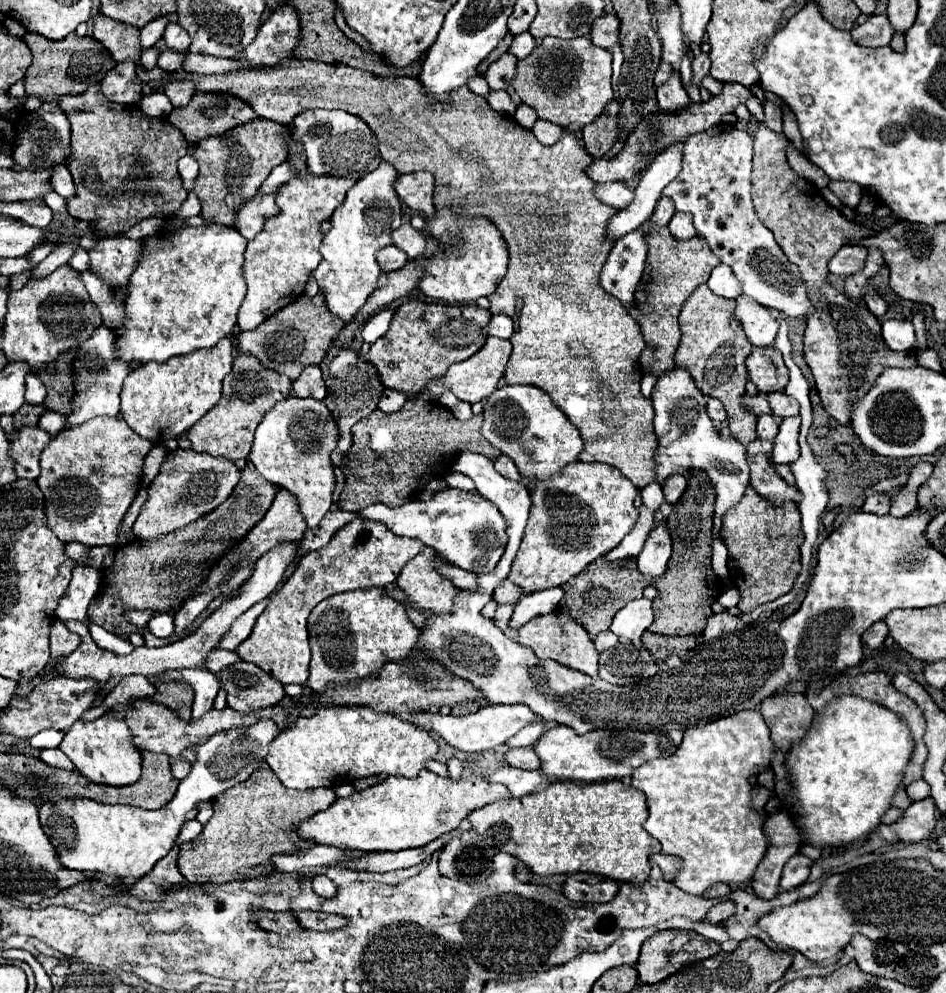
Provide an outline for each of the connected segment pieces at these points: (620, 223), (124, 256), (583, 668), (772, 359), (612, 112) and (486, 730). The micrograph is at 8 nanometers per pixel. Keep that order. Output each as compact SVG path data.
M683 142L679 146L667 148L655 162L651 162L639 180L639 186L635 188L635 200L631 206L619 210L611 222L609 222L609 238L617 240L635 228L639 228L645 220L651 218L661 190L679 174L683 158Z
M125 236L101 238L95 248L89 250L91 270L111 286L125 284L139 264L141 250L143 248L137 240L129 240Z
M551 612L547 616L535 616L533 620L529 620L525 626L521 626L517 630L517 642L531 648L533 654L537 658L543 658L543 660L555 660L567 668L573 668L573 670L579 670L587 676L597 676L597 658L599 658L599 652L595 650L595 644L591 640L591 636L587 634L587 630L573 622L569 618L569 614L565 612Z
M753 348L747 356L747 372L751 382L759 392L783 392L789 382L787 366L783 364L783 356L773 348Z
M613 100L611 106L607 106L607 110L603 110L603 114L595 122L583 126L585 150L593 158L603 158L617 142L619 138L617 116L619 116L619 102Z
M489 704L479 708L475 714L467 716L443 716L443 714L403 714L403 720L421 726L425 730L439 732L447 744L459 748L463 752L481 752L505 744L511 736L515 736L521 728L531 724L533 720L541 720L535 712L531 712L525 704Z

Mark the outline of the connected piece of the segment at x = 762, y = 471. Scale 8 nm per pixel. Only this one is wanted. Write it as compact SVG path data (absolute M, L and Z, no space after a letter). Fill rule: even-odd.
M753 440L747 446L747 460L749 460L750 468L750 486L757 490L764 498L779 504L785 500L797 502L799 500L799 492L789 486L787 482L783 482L779 478L779 474L775 474L771 462L769 462L769 454L773 444L765 442L765 440Z

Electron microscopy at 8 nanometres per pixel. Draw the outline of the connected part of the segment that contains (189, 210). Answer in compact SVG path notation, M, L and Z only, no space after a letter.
M189 192L187 200L181 204L181 210L179 210L175 216L177 216L177 218L189 218L189 216L197 216L199 212L201 212L199 198L197 198L193 192Z

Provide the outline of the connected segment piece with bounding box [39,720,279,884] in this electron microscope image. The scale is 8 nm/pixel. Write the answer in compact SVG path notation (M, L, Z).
M271 720L257 722L247 730L227 730L207 738L197 746L197 762L179 782L173 800L159 810L143 810L119 804L111 806L83 798L43 804L39 810L43 832L51 838L51 844L59 848L57 856L65 868L79 872L99 872L113 876L119 884L131 884L127 878L145 876L157 860L169 854L169 850L175 846L183 822L197 816L199 802L209 802L227 788L245 782L259 768L259 762L265 760L267 746L275 734L279 734L279 728Z

